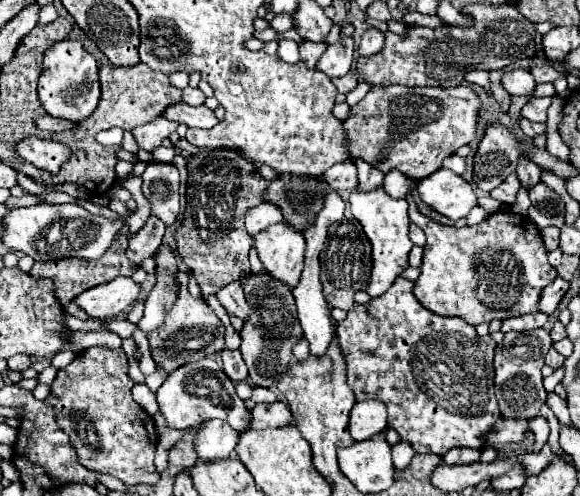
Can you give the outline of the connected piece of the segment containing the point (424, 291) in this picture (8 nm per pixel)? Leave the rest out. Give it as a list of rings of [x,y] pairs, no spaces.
[[[412,191],[406,195],[410,205],[410,221],[426,233],[424,261],[420,277],[414,283],[414,295],[436,315],[458,315],[470,325],[490,323],[492,319],[508,319],[538,311],[540,291],[556,277],[556,269],[548,263],[548,253],[538,227],[528,217],[512,211],[488,215],[478,225],[450,227],[422,215],[414,203]]]

